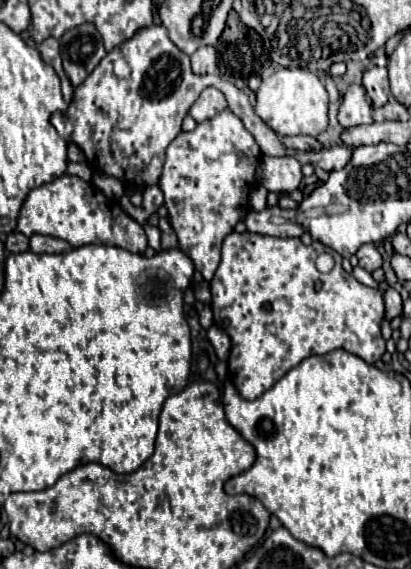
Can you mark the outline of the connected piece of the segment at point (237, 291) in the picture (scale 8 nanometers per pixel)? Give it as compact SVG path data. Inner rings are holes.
M249 231L229 233L223 241L221 263L211 279L211 297L213 321L231 337L229 377L243 399L257 399L287 371L311 355L345 349L367 363L375 363L385 353L385 339L381 337L385 305L381 301L381 291L365 287L351 273L343 271L341 255L317 241L303 245L301 239L277 239ZM321 253L329 253L335 259L335 267L329 273L319 273L315 267L315 259Z

